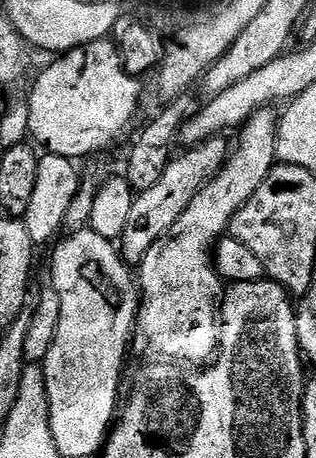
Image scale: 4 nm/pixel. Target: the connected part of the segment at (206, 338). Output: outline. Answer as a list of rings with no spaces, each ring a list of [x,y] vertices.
[[[274,108],[258,109],[256,113],[248,120],[243,122],[238,130],[239,146],[234,146],[233,152],[228,156],[227,161],[221,167],[221,171],[212,181],[207,182],[201,191],[197,191],[197,195],[193,199],[193,203],[189,203],[189,207],[185,207],[185,211],[181,215],[181,219],[177,219],[177,223],[173,223],[173,227],[169,227],[169,231],[165,235],[161,235],[161,239],[157,239],[157,243],[153,243],[153,247],[149,247],[149,251],[145,251],[145,259],[140,261],[137,266],[137,284],[141,290],[141,304],[138,308],[137,332],[134,334],[134,344],[139,344],[139,349],[143,353],[152,353],[152,358],[166,359],[171,363],[190,363],[192,366],[199,367],[204,363],[210,362],[212,358],[220,352],[221,349],[221,317],[217,312],[217,306],[221,301],[221,278],[215,271],[213,264],[213,253],[218,240],[224,236],[231,228],[231,220],[233,215],[237,215],[237,211],[241,211],[241,207],[245,207],[245,203],[249,203],[249,199],[253,195],[253,191],[257,191],[257,187],[261,187],[261,183],[265,183],[265,179],[270,175],[272,169],[277,164],[275,155],[275,137],[279,134],[279,122],[277,113]]]

